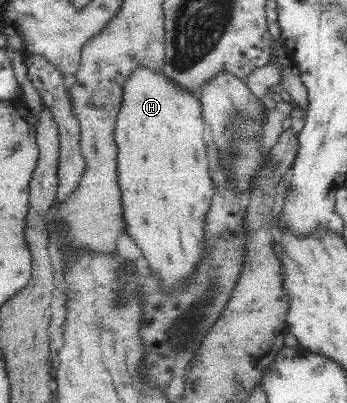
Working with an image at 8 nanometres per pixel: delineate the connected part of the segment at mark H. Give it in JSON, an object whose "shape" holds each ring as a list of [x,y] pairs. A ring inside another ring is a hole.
{"shape":[[[136,67],[123,84],[122,100],[112,136],[116,145],[116,175],[121,191],[124,232],[141,250],[140,261],[159,278],[160,287],[166,289],[174,289],[187,276],[191,276],[205,252],[203,221],[213,195],[213,185],[209,181],[205,145],[201,139],[202,120],[197,95],[176,85],[160,70]]]}

